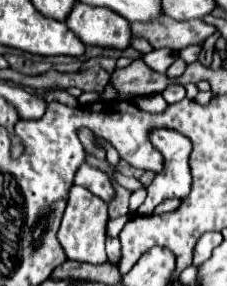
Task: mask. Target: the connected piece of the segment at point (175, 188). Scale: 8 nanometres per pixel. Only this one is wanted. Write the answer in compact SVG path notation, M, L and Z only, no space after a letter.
M166 128L154 130L150 138L152 142L156 142L156 148L162 152L166 164L164 164L164 170L156 174L152 184L146 188L148 196L144 204L138 208L140 216L150 216L152 210L168 198L184 200L190 194L190 192L182 192L182 182L190 178L190 166L188 166L190 140Z

